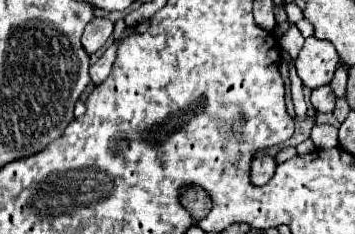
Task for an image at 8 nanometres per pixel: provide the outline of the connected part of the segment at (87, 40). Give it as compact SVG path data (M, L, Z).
M93 18L85 26L85 32L81 36L81 44L83 44L85 52L93 54L99 48L103 48L107 44L111 32L113 32L113 22L109 18Z

